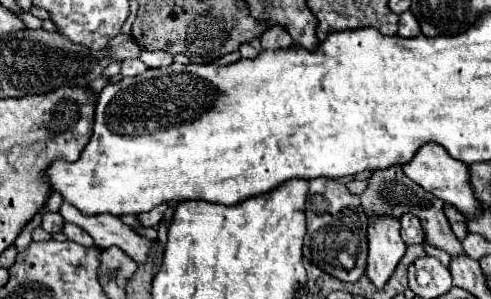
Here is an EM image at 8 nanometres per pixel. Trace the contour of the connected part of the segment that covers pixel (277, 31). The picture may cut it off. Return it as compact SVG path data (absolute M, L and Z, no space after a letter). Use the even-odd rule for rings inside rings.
M272 26L262 34L262 48L264 50L278 50L278 48L290 48L294 46L292 36L282 26Z

